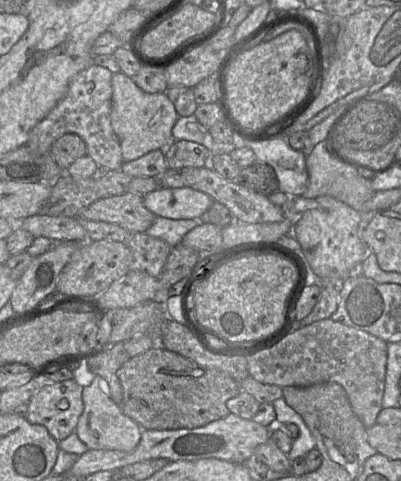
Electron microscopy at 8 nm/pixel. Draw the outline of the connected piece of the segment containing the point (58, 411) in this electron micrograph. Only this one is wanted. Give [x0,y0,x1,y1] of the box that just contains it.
[25,379,84,442]

